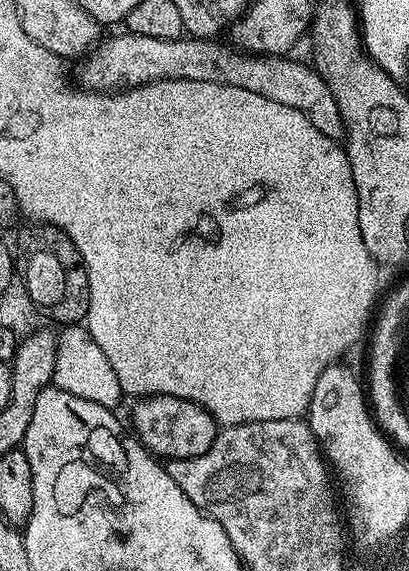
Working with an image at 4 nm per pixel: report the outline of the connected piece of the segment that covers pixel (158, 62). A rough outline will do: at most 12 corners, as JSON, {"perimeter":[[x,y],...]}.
{"perimeter":[[122,31],[80,61],[82,89],[193,80],[299,110],[347,133],[316,67],[213,38]]}

